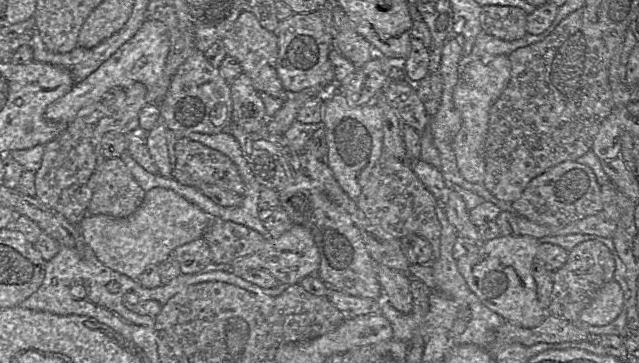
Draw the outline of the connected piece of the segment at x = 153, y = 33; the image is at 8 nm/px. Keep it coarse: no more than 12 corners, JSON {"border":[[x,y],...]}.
{"border":[[146,19],[94,72],[45,110],[70,124],[117,86],[164,75],[168,27]]}

